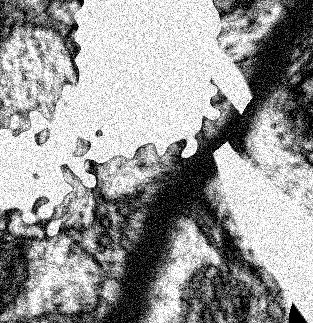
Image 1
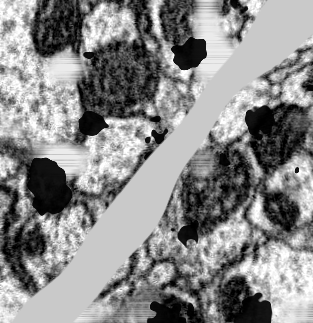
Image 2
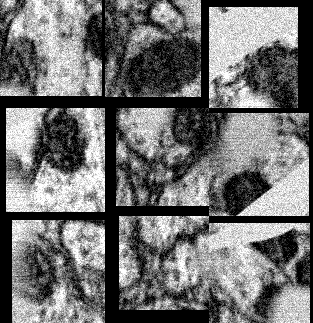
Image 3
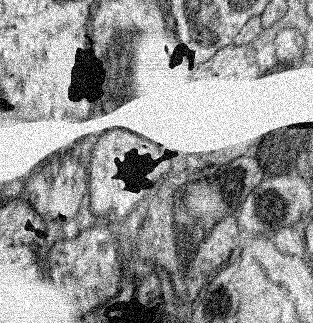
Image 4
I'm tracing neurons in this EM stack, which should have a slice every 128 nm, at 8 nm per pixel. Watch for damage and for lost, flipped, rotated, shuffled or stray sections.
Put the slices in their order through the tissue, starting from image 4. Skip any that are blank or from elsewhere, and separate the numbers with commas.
4, 2, 3, 1

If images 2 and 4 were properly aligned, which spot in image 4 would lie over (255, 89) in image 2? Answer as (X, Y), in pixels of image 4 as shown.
(245, 51)

